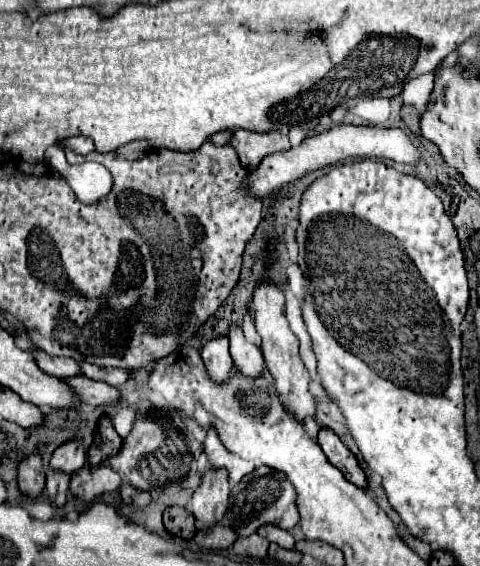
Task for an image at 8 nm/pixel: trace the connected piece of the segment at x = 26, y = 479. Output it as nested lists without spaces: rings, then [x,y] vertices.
[[[31,453],[27,455],[19,467],[19,489],[25,495],[37,497],[43,493],[45,489],[45,471],[43,471],[43,463],[41,463],[41,455],[39,453]]]

